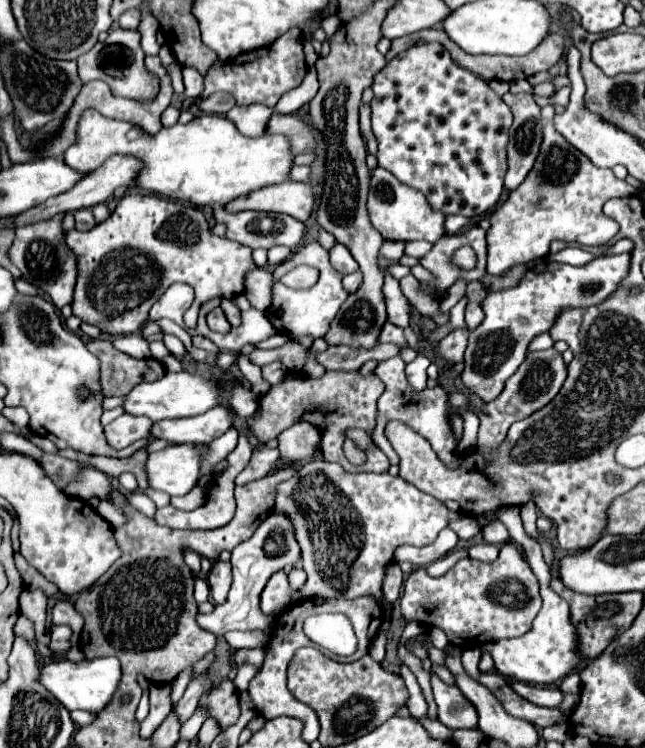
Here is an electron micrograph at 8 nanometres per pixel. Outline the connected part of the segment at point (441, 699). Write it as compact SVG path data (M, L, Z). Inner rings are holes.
M432 674L434 700L438 704L438 720L450 730L474 730L478 726L478 714L474 706L458 692L456 686L444 684L436 674Z

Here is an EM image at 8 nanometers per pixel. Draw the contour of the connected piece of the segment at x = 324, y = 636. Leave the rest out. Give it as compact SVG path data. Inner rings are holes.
M338 613L318 614L304 620L304 634L320 648L338 656L350 656L356 650L356 634L346 616Z

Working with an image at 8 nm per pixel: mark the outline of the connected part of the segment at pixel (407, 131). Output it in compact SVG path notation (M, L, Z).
M414 44L396 58L392 58L372 82L374 98L372 108L372 132L378 142L378 164L388 172L394 172L402 184L418 188L428 204L448 214L462 214L466 218L484 214L502 196L504 176L508 170L506 146L512 126L512 112L506 102L494 94L494 90L476 74L460 68L452 62L450 54L440 44Z

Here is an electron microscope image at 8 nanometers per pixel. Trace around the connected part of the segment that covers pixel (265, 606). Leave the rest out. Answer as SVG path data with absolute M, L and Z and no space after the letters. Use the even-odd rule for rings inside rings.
M280 570L276 572L264 592L262 592L262 600L260 600L260 610L266 614L266 616L274 616L278 614L282 608L286 608L292 600L292 588L290 588L290 582L288 582L288 576Z

